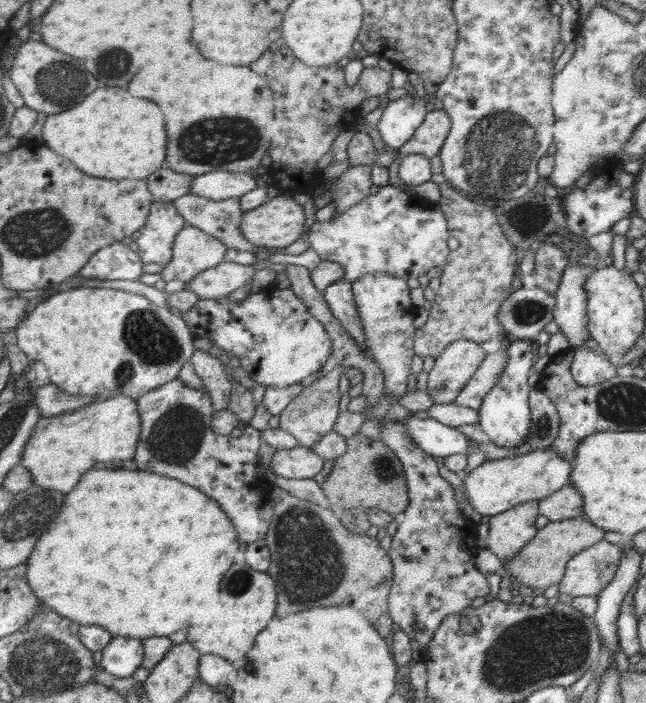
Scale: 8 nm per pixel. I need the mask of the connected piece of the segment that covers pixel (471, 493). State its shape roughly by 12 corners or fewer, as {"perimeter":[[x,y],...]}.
{"perimeter":[[551,446],[486,460],[462,476],[474,510],[494,516],[570,483]]}

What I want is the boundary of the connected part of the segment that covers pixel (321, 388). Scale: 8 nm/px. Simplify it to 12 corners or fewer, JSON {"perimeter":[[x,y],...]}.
{"perimeter":[[338,366],[279,414],[280,429],[312,447],[340,414]]}

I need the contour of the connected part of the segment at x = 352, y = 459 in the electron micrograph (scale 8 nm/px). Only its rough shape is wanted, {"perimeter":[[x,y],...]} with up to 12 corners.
{"perimeter":[[348,437],[320,484],[330,509],[399,518],[403,466],[379,439]]}

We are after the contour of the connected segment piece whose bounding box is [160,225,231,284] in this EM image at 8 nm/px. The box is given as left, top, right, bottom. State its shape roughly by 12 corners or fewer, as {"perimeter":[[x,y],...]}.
{"perimeter":[[192,225],[173,241],[166,282],[188,284],[231,252]]}

